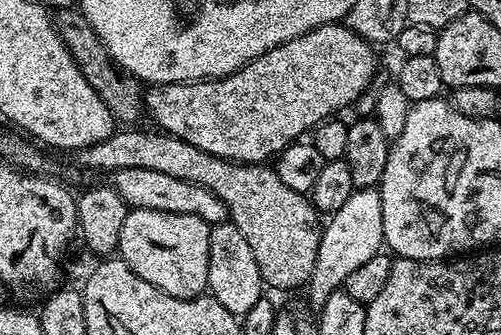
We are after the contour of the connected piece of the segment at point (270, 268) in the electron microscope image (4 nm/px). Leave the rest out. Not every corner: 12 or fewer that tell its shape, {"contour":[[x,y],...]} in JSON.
{"contour":[[157,129],[76,152],[89,171],[155,169],[203,185],[262,284],[304,288],[322,220],[272,166]]}

